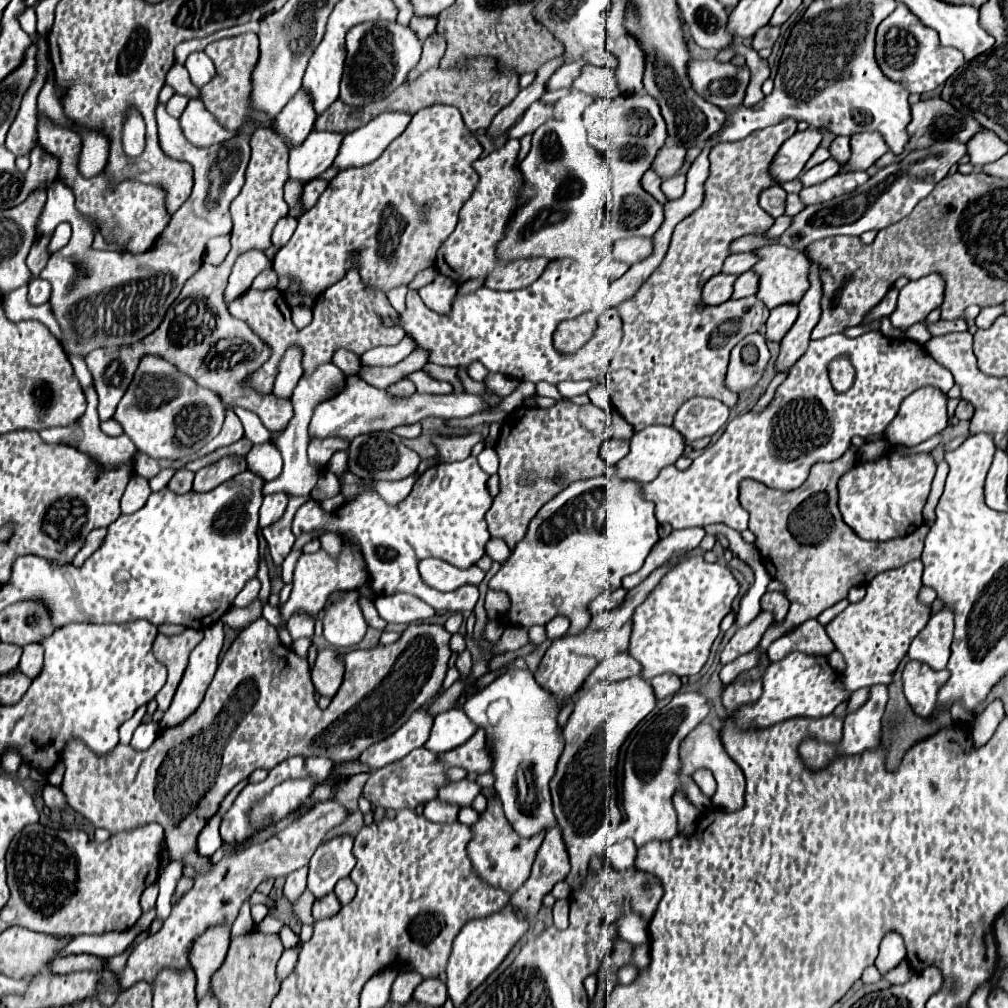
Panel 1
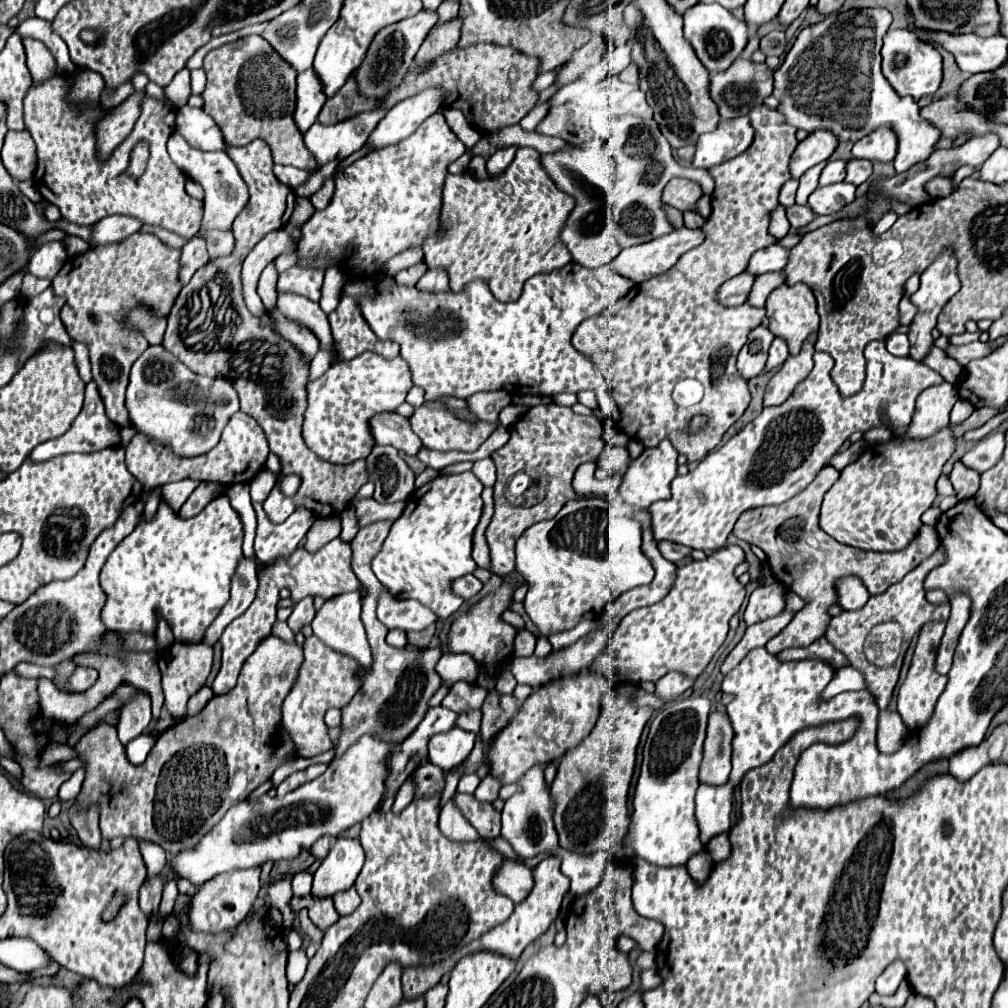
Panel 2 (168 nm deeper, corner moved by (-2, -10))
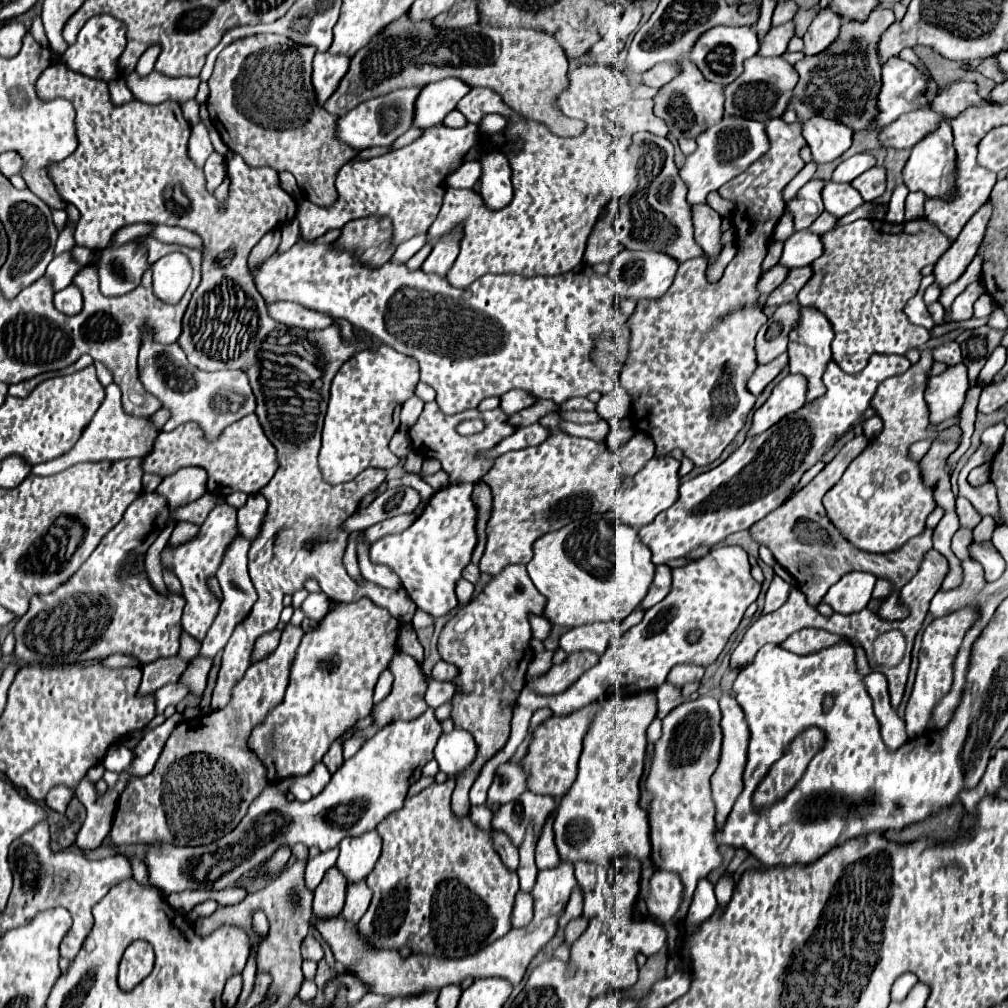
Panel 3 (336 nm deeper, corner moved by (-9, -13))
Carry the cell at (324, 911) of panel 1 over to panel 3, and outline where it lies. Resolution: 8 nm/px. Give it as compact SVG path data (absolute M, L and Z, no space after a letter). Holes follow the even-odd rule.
M332 867L322 883L314 889L314 915L316 917L336 917L344 907L346 893L346 877Z

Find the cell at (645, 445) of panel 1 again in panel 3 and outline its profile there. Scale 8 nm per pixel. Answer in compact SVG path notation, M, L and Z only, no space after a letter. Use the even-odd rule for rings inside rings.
M654 457L650 459L634 477L632 483L628 483L622 489L622 499L620 499L620 511L618 511L618 519L620 523L626 523L630 527L642 527L654 521L654 517L662 511L666 511L670 505L674 505L674 501L678 499L678 487L680 487L680 479L678 479L678 469L680 469L680 461L672 459L672 457Z

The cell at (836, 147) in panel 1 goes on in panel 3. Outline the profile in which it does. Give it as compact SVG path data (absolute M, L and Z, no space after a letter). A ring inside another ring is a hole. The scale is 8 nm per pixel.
M872 167L858 175L852 185L860 191L864 201L876 201L884 189L886 189L886 169L884 167Z

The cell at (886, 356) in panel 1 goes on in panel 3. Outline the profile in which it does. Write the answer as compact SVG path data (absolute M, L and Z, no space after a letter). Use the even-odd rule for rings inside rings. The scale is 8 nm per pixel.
M872 355L868 365L858 375L848 375L834 361L830 361L826 367L826 373L824 373L824 385L828 389L826 395L804 405L796 413L790 413L788 417L782 419L782 423L776 423L762 435L746 439L742 443L742 447L738 447L718 467L714 467L706 473L700 473L698 477L694 477L690 481L684 481L680 485L678 501L670 509L662 511L662 515L658 515L658 519L654 519L654 523L650 523L638 531L642 543L648 545L652 551L652 563L662 565L670 559L684 557L688 551L696 549L698 545L718 545L730 533L750 529L754 523L764 519L770 511L774 511L778 505L782 505L786 501L786 497L790 495L794 485L800 481L802 473L808 471L814 463L818 463L822 459L822 455L828 451L828 447L834 445L838 441L838 437L844 435L850 429L850 425L860 419L860 415L870 407L870 399L874 397L876 387L884 379L888 379L892 375L900 375L904 371L906 371L906 357L902 357L902 355Z

